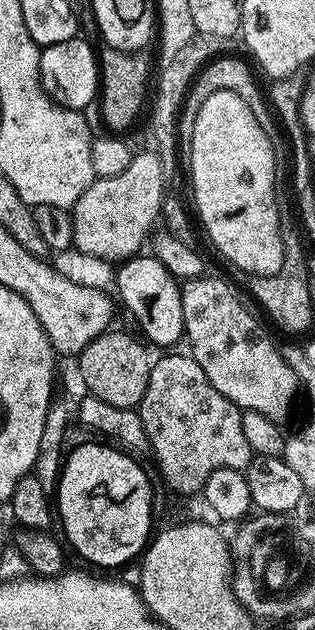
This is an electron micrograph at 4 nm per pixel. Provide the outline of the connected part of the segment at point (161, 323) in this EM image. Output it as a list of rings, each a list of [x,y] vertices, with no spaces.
[[[140,253],[124,262],[123,267],[115,275],[115,283],[119,286],[119,295],[125,306],[131,310],[133,318],[139,322],[138,330],[148,344],[159,349],[171,349],[178,339],[184,338],[183,314],[181,313],[180,280],[161,265],[154,254]]]

